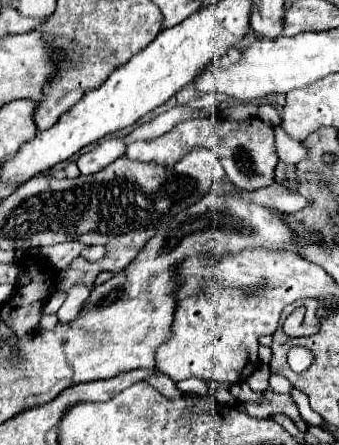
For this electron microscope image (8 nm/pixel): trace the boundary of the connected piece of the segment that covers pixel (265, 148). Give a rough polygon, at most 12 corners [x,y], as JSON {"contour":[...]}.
{"contour":[[259,118],[185,120],[125,156],[173,164],[203,146],[239,190],[275,182],[275,130]]}

